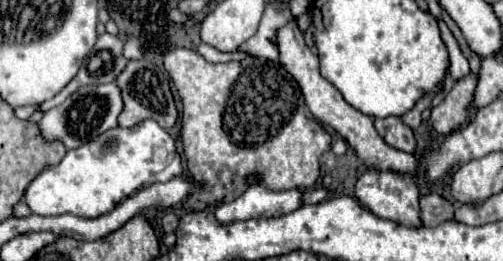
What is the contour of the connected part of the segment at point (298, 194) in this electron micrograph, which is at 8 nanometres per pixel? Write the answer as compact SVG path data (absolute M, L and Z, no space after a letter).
M250 185L244 195L234 199L232 203L216 207L216 219L220 223L230 223L238 219L250 217L278 217L292 213L302 205L304 191L290 189L290 191L270 191L264 185Z

